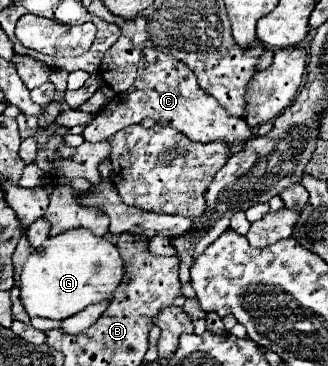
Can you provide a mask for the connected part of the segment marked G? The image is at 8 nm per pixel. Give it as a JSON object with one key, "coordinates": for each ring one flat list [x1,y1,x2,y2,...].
{"coordinates":[[75,228,55,238,47,238,25,262,21,270,19,298,31,318,65,320,85,306,111,296,125,278,125,264,115,244,91,234,91,230]]}

